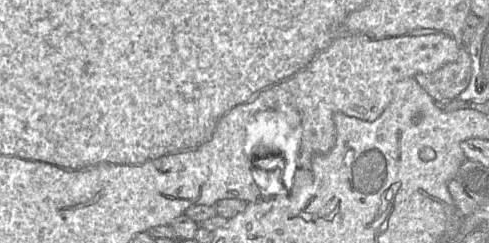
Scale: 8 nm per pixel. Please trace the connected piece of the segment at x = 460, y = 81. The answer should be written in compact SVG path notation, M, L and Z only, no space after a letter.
M462 43L455 61L443 65L432 73L419 73L414 78L436 101L457 98L467 88L471 78L471 57L468 48Z

